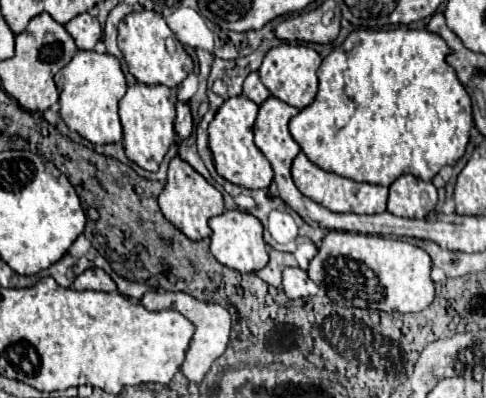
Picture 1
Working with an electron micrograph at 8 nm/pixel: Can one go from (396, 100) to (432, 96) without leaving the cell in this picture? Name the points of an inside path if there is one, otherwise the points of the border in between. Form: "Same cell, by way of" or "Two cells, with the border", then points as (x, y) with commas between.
Same cell, by way of (414, 92)

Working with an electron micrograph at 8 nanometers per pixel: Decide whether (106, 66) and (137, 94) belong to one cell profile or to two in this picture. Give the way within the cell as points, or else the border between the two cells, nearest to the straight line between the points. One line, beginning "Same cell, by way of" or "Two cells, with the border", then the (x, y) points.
Two cells, with the border (122, 143), (123, 129), (119, 116), (119, 102), (126, 94), (130, 84)

